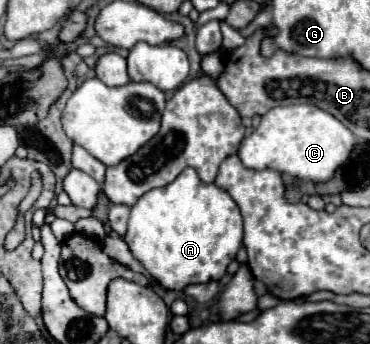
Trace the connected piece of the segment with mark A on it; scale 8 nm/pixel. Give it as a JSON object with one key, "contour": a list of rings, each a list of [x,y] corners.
{"contour":[[[186,168],[174,182],[164,188],[150,190],[130,210],[128,230],[124,234],[132,256],[168,290],[184,290],[188,284],[204,284],[220,280],[228,264],[242,246],[242,216],[232,196],[216,184],[202,184],[194,168]]]}

